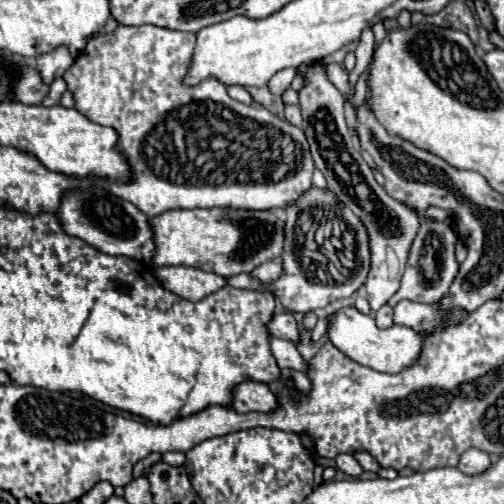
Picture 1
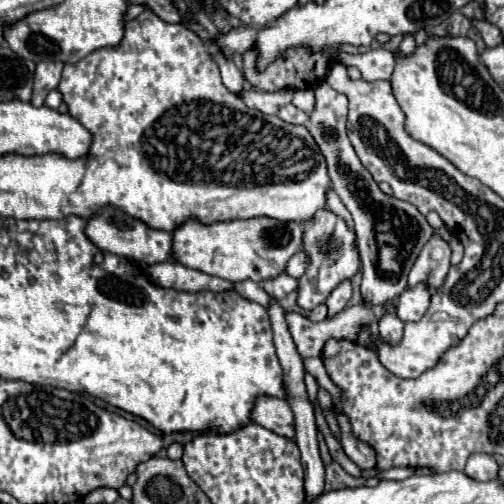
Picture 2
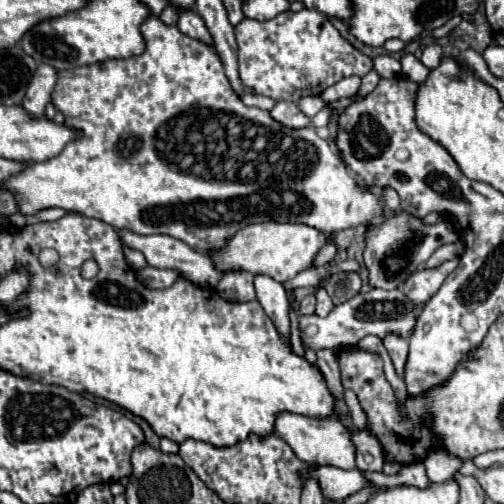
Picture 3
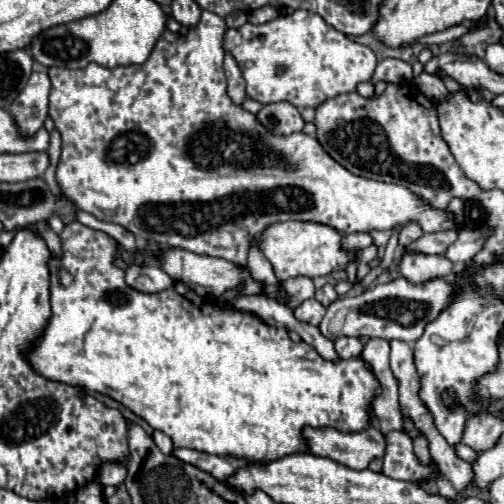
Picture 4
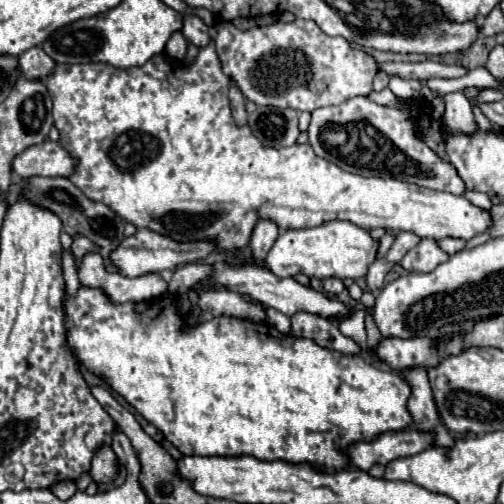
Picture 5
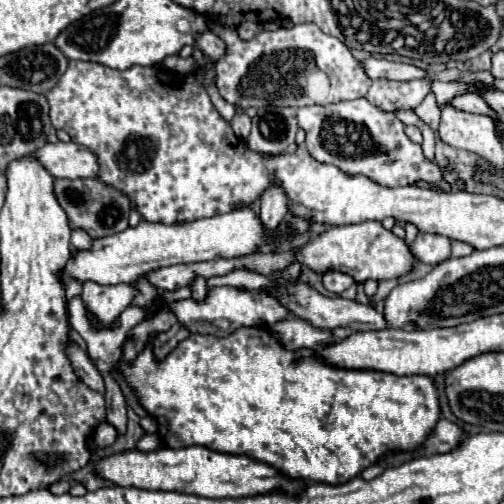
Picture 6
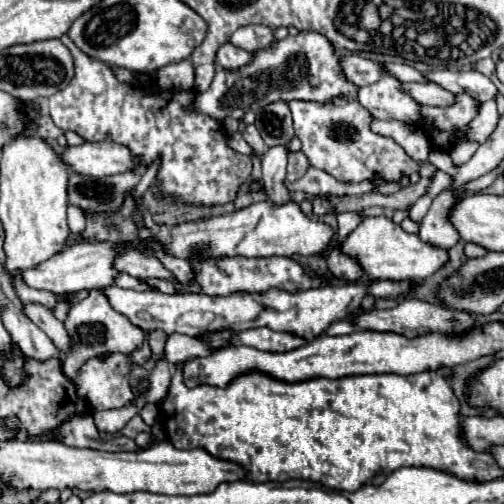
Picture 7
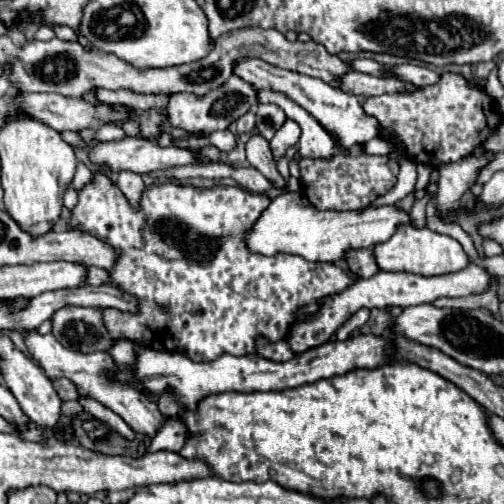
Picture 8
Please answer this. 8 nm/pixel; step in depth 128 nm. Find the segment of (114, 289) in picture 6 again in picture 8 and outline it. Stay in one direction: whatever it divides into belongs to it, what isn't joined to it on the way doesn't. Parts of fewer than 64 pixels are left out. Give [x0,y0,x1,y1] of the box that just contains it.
[52,308,114,354]

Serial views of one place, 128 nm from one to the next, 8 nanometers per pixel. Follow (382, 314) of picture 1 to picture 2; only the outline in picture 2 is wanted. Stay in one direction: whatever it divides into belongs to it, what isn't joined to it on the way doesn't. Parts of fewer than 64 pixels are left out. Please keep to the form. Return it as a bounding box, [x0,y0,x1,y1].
[378,316,404,344]

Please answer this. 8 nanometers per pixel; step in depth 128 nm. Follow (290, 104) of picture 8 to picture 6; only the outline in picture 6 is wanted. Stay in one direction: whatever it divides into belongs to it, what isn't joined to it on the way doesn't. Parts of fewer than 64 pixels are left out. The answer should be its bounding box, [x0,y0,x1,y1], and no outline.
[296,98,450,190]

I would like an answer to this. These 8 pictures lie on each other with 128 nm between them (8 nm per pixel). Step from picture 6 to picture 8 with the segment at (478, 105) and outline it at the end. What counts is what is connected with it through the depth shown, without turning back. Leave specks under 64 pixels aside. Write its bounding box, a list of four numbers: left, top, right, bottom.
[338,72,416,98]

